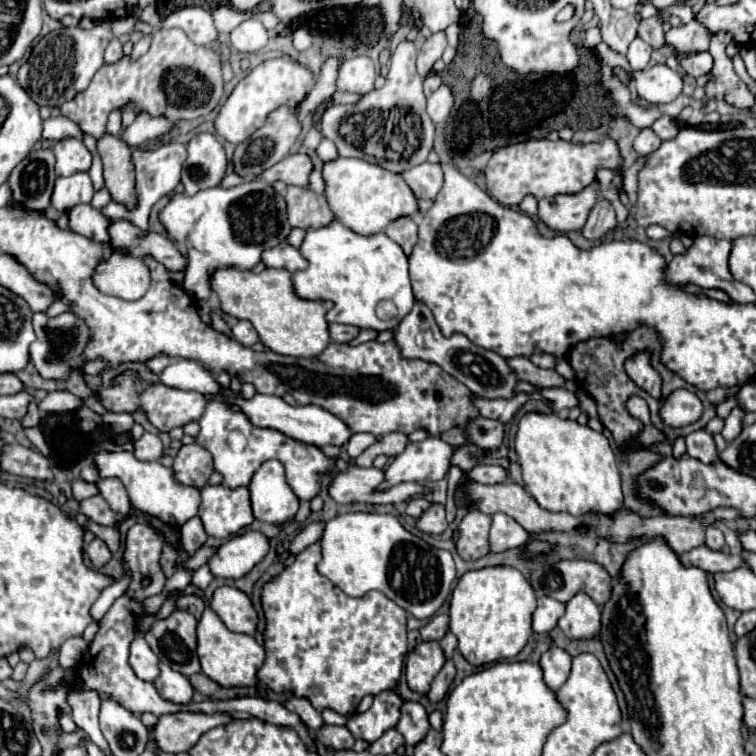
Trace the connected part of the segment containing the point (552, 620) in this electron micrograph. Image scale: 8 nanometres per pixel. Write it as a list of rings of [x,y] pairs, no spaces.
[[[539,597],[537,599],[537,609],[531,617],[531,625],[533,625],[533,631],[535,633],[547,633],[551,631],[559,617],[565,613],[565,605],[555,601],[555,599],[549,599],[549,597]]]

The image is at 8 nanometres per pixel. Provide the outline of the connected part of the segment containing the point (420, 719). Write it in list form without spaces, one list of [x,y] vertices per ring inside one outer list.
[[[403,701],[401,719],[395,725],[395,729],[405,737],[407,745],[411,745],[411,747],[417,745],[429,731],[427,711],[423,709],[423,705],[417,701]]]

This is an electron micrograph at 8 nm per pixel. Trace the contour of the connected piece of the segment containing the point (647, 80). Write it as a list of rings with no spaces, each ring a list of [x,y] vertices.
[[[653,65],[643,71],[633,71],[631,75],[635,79],[639,97],[655,105],[673,101],[683,89],[683,75],[667,65]]]

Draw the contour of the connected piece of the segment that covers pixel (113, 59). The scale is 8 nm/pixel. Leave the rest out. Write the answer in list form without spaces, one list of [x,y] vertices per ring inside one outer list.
[[[113,39],[111,43],[109,43],[109,47],[105,49],[105,63],[107,65],[113,65],[113,63],[117,63],[121,57],[123,57],[123,51],[121,51],[121,41],[119,39]]]

